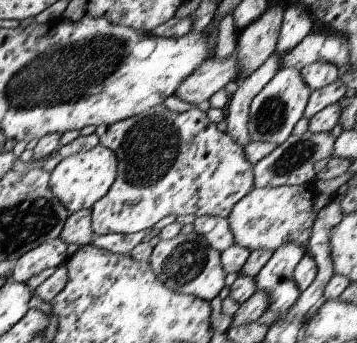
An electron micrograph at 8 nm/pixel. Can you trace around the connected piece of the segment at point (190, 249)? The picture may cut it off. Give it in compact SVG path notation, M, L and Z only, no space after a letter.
M192 231L178 234L174 238L160 241L154 247L149 258L150 268L162 279L162 284L170 290L194 295L210 302L224 288L226 272L221 261L221 252L212 248L208 240Z

